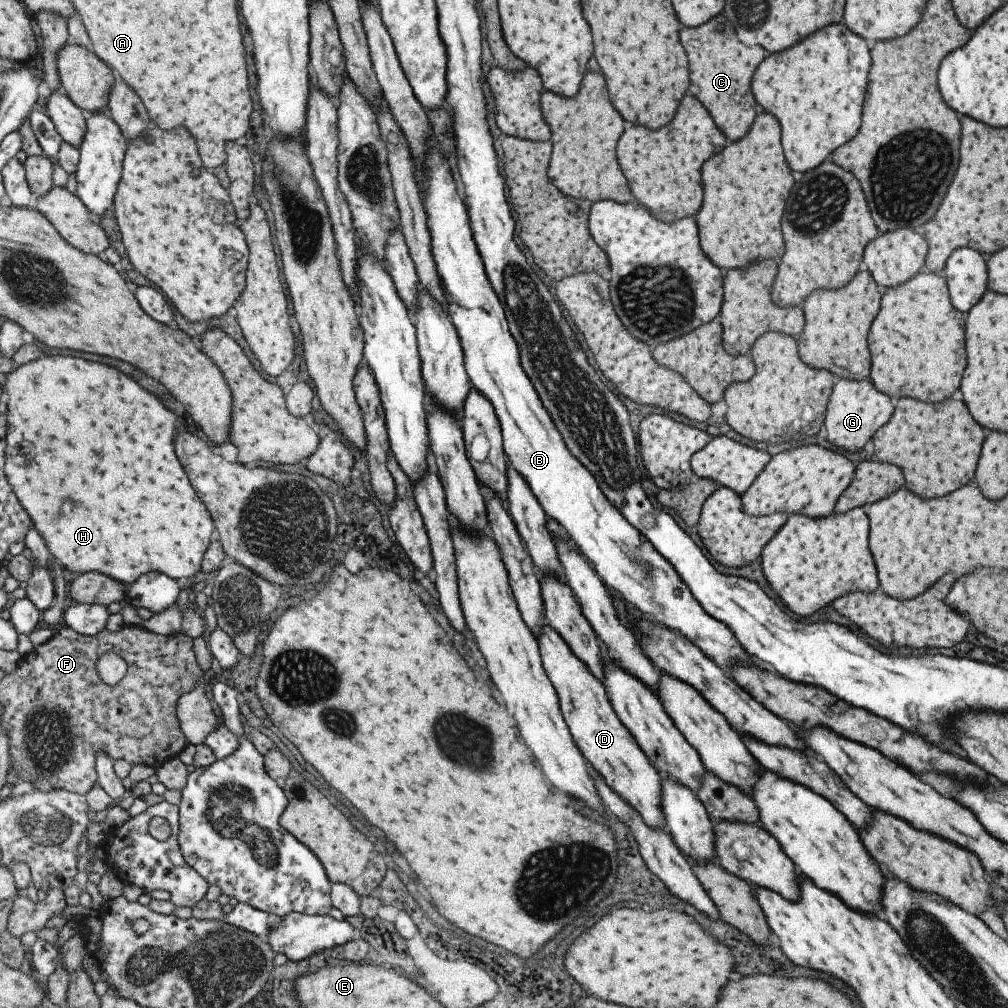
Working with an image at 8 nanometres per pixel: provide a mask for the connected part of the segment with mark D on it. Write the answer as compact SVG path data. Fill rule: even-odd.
M549 625L542 628L536 641L545 674L556 692L561 716L590 770L632 806L649 828L666 831L664 814L660 809L661 774L652 767L631 733L620 723L604 686Z

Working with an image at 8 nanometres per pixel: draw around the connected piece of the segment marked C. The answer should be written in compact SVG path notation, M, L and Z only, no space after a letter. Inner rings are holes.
M719 14L699 28L681 28L679 42L689 60L689 92L707 108L715 126L731 142L739 140L751 126L757 110L750 89L756 66L765 58L763 48L745 46L735 36L729 21Z

